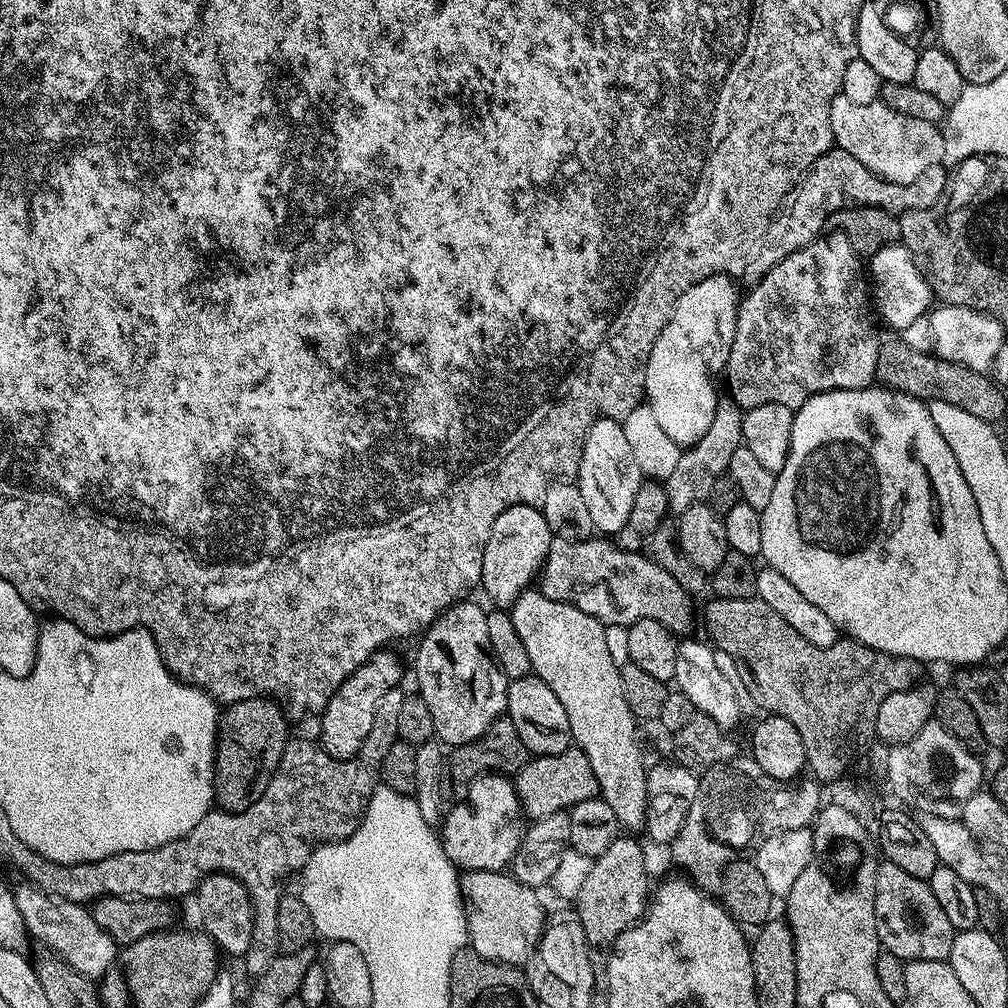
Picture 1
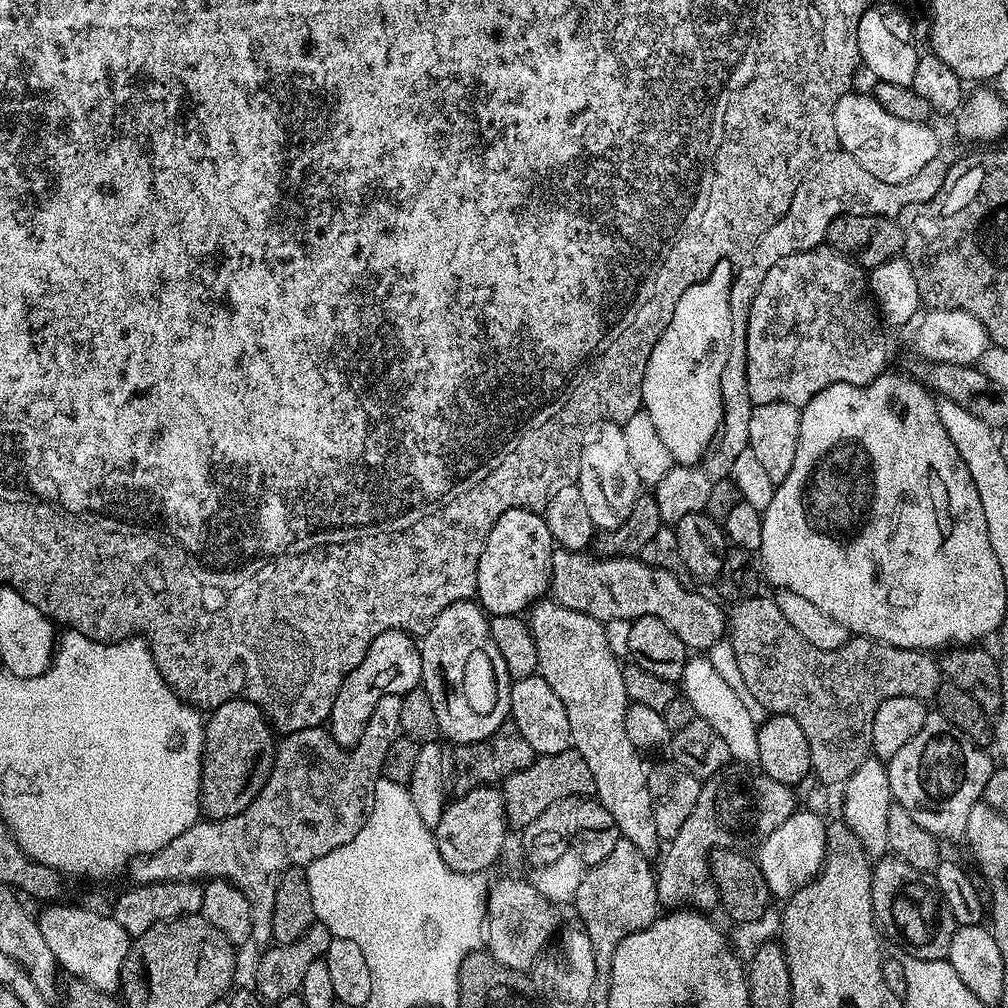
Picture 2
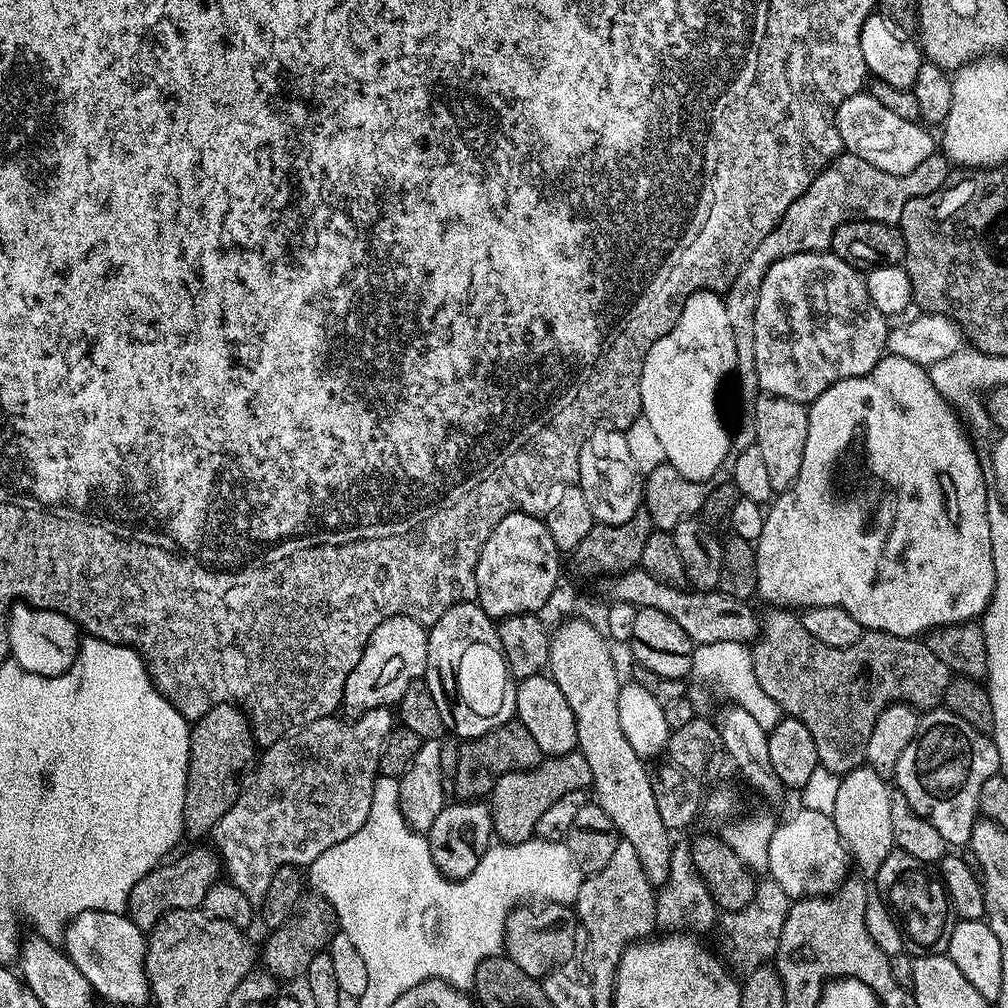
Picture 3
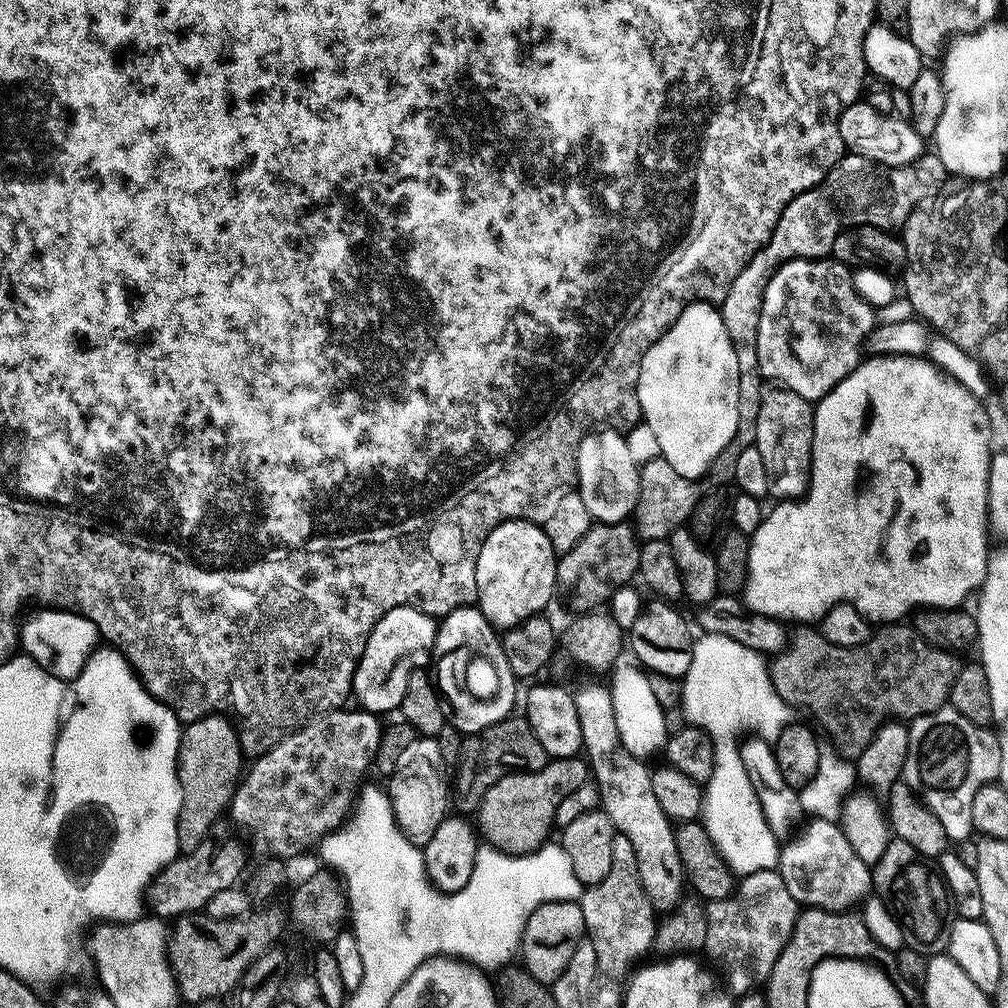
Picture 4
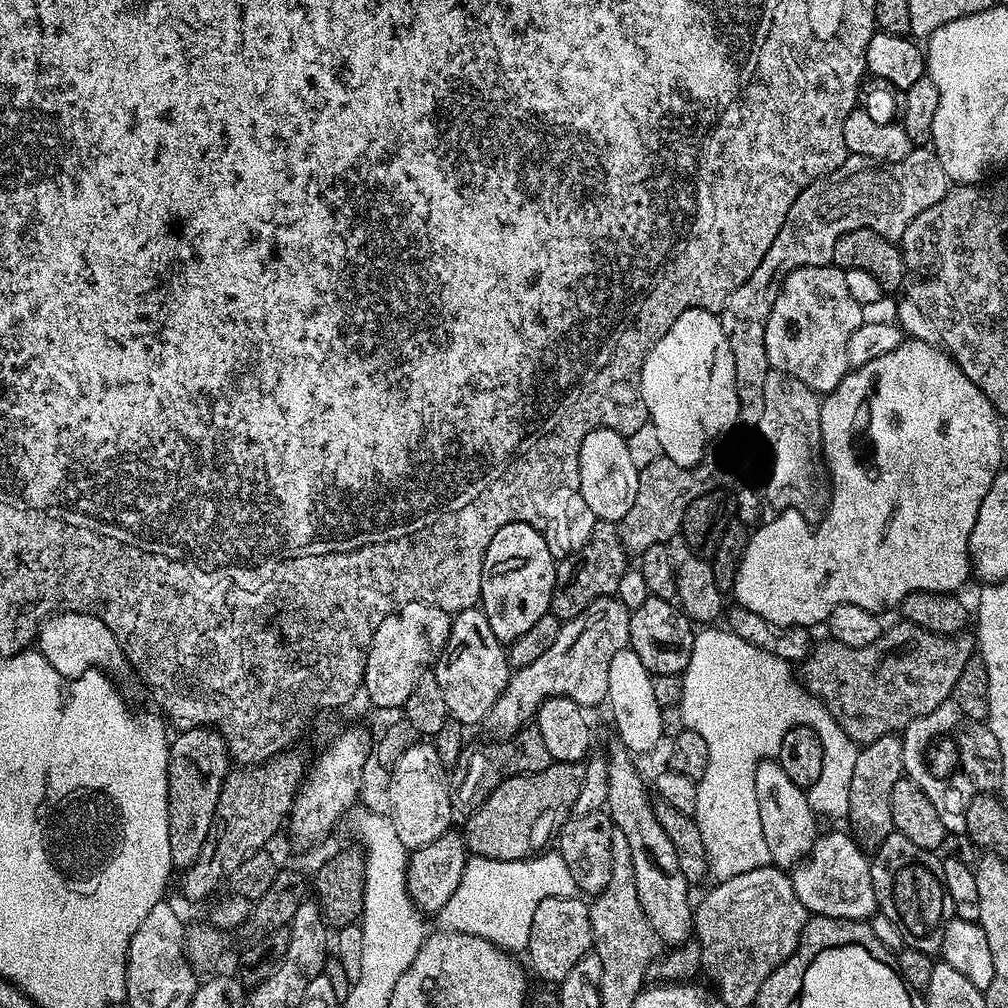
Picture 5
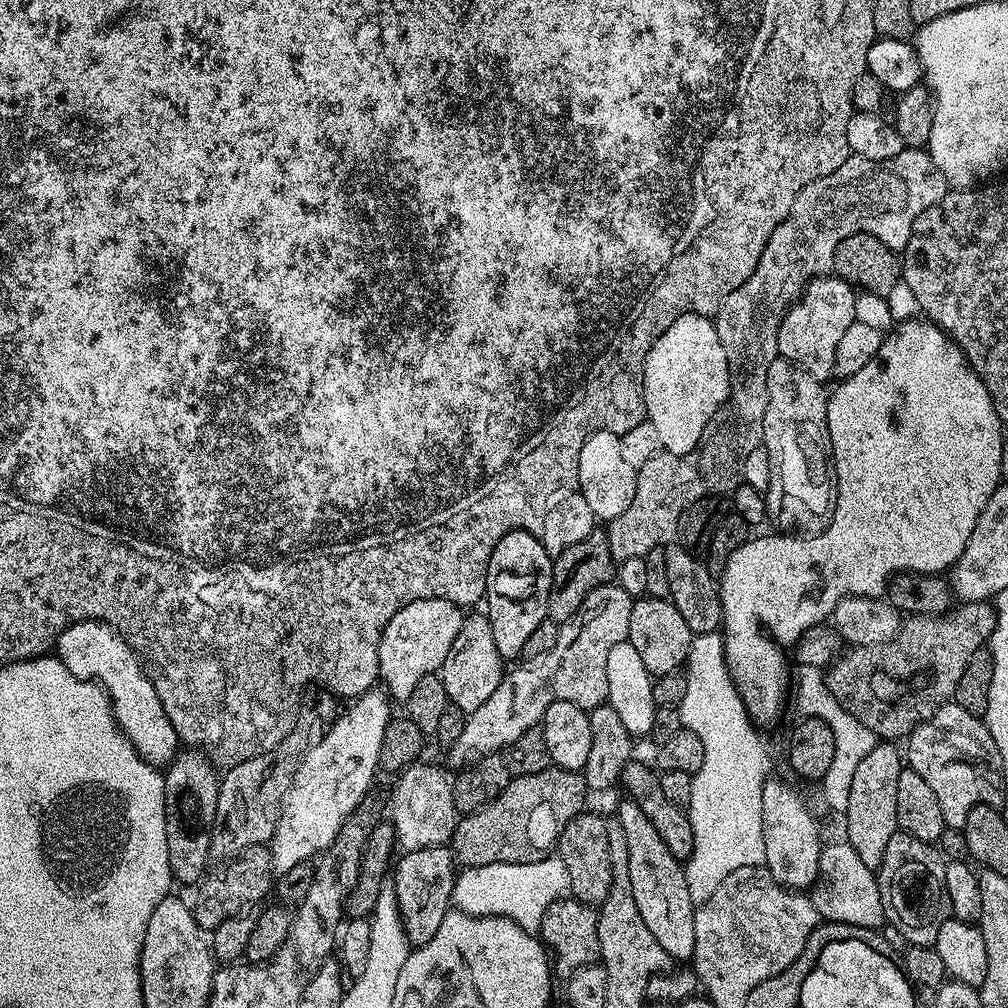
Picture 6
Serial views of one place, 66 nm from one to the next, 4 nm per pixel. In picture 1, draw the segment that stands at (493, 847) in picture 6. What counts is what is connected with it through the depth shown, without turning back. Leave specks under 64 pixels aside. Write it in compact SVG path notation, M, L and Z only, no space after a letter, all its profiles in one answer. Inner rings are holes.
M575 746L562 750L562 754L529 759L528 765L515 773L514 783L523 815L529 821L546 818L546 814L571 810L578 802L594 800L600 795L600 783L598 778L594 778L594 770L586 754Z

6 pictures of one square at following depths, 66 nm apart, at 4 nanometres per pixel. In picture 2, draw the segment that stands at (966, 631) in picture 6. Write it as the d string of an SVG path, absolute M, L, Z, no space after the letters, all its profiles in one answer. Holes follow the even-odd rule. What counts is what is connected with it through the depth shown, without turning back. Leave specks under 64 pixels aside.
M761 594L749 600L742 600L733 603L731 608L726 616L726 640L727 643L732 645L734 658L738 662L738 670L742 670L742 682L746 682L746 690L750 690L750 694L754 694L754 698L760 704L761 709L767 710L769 708L767 710L769 713L794 718L794 722L798 722L798 726L802 726L802 734L806 734L806 743L810 745L811 775L813 777L817 776L824 784L843 785L858 770L863 760L870 756L874 714L878 714L878 706L882 706L882 702L886 702L886 698L902 698L905 696L906 698L918 698L928 702L935 697L936 692L940 689L942 683L940 665L935 659L931 660L928 657L931 655L927 651L918 648L890 646L877 640L867 640L864 636L849 638L838 650L818 650L818 646L810 646L810 642L806 642L806 638L802 638L802 634L798 634L798 630L794 630L794 626L790 626L790 622L786 622L786 617L782 614L782 610L778 610L775 599L771 595Z

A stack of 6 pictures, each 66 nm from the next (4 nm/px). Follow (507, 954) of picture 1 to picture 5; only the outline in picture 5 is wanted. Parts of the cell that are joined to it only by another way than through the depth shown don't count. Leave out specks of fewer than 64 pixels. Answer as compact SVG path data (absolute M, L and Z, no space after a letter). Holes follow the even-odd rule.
M579 895L542 898L538 910L534 910L534 922L530 922L526 957L530 968L532 963L531 971L536 971L546 983L558 986L562 978L570 974L571 968L590 951L593 951L593 946L588 904Z

